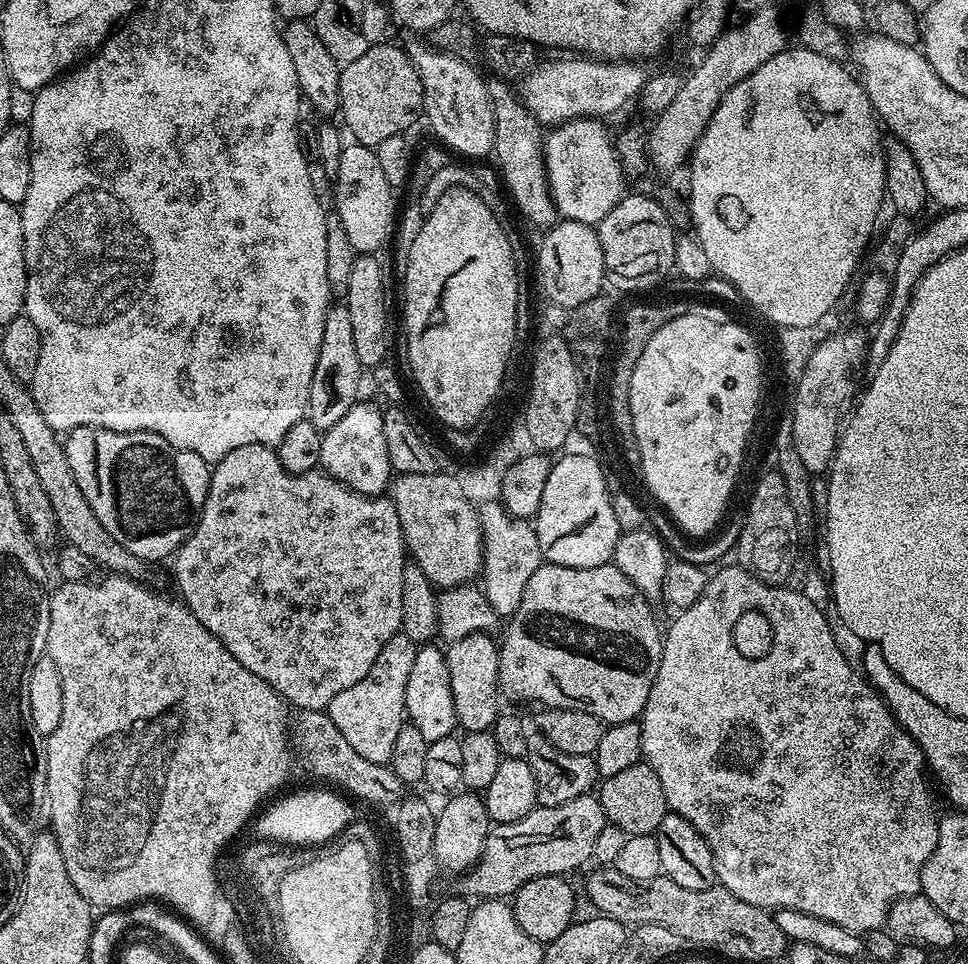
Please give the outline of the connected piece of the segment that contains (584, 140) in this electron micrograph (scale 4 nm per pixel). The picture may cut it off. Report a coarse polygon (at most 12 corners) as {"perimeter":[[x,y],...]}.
{"perimeter":[[595,117],[553,127],[544,167],[557,213],[597,225],[625,195]]}

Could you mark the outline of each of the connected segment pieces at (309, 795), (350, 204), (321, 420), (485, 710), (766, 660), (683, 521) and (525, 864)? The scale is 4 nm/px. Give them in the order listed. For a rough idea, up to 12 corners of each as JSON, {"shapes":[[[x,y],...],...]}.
{"shapes":[[[339,791],[281,795],[255,817],[265,841],[317,846],[353,823]],[[348,142],[334,209],[356,254],[389,243],[394,189],[371,147]],[[347,303],[326,314],[306,419],[323,433],[358,402]],[[447,645],[457,725],[487,732],[502,711],[500,645]],[[735,562],[638,717],[719,887],[863,934],[938,846],[822,610]],[[696,310],[646,342],[638,467],[692,536],[726,516],[756,353]],[[595,795],[489,831],[459,877],[465,898],[508,898],[592,860]]]}

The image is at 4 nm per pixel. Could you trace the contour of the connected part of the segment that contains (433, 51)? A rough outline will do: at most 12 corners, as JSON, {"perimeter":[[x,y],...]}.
{"perimeter":[[412,40],[423,115],[453,153],[489,155],[487,81],[467,59]]}

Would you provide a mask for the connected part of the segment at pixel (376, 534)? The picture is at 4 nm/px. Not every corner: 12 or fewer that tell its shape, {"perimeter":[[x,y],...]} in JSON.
{"perimeter":[[215,461],[179,599],[293,709],[401,631],[387,495]]}

